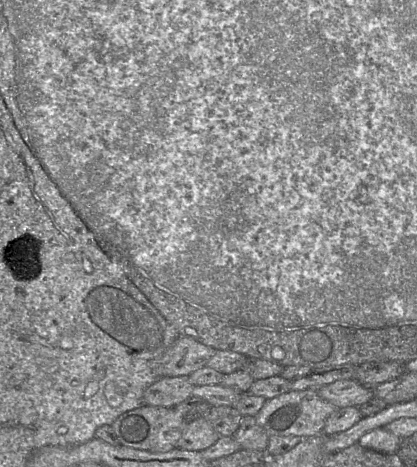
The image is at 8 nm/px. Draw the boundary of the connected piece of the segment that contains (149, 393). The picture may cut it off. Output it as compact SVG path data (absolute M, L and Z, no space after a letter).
M188 376L157 378L144 391L143 405L174 408L192 396L193 387Z

